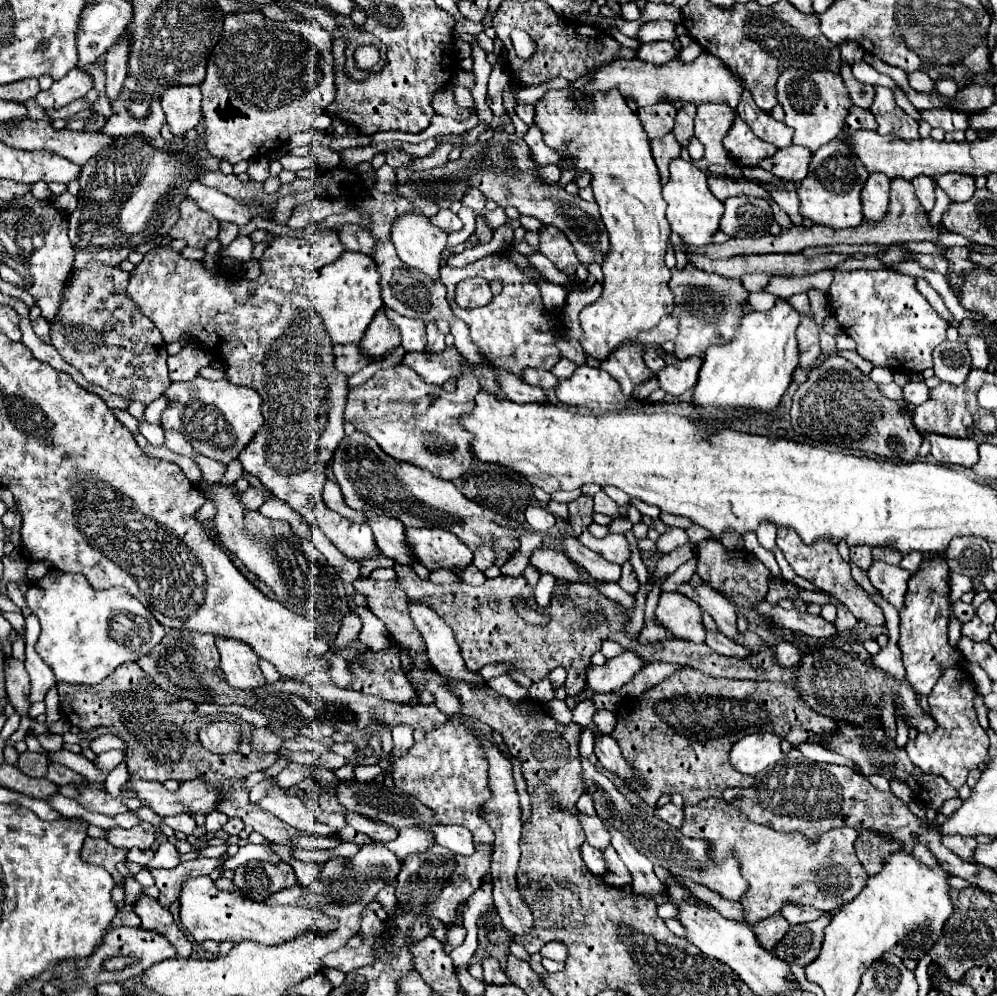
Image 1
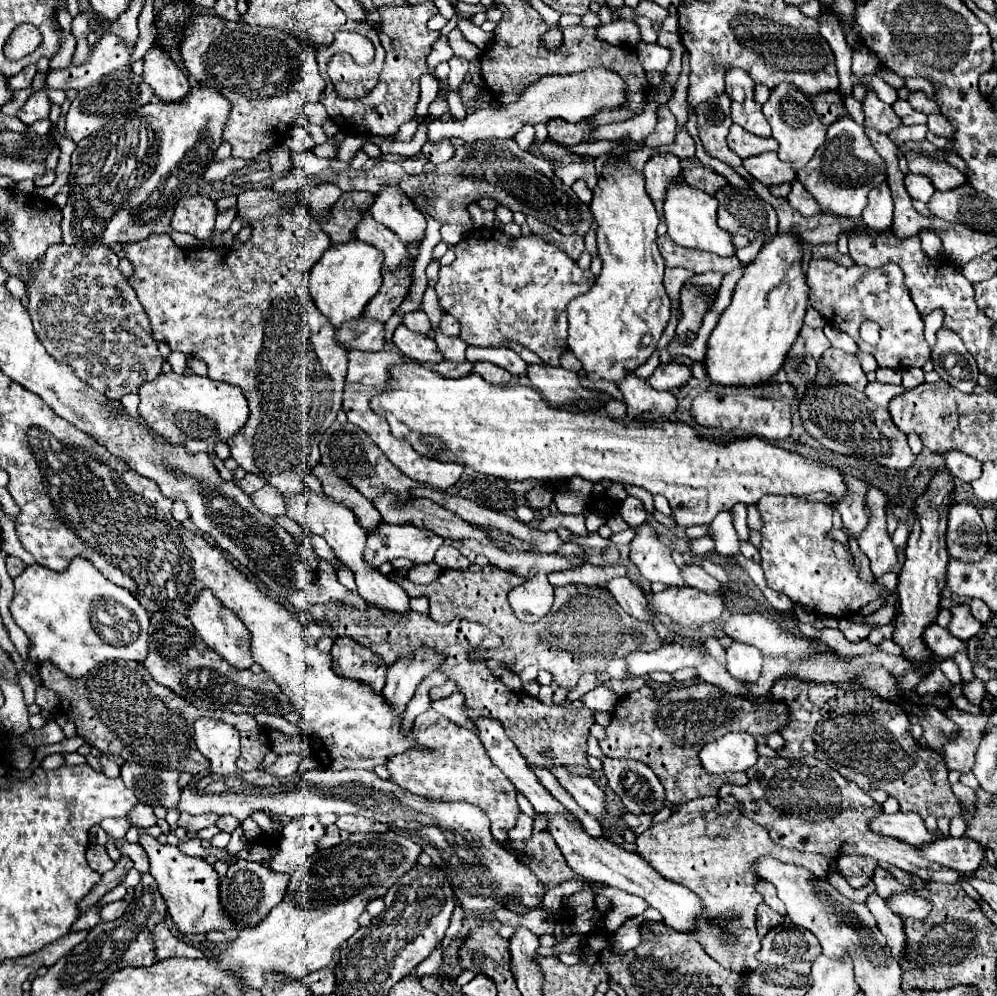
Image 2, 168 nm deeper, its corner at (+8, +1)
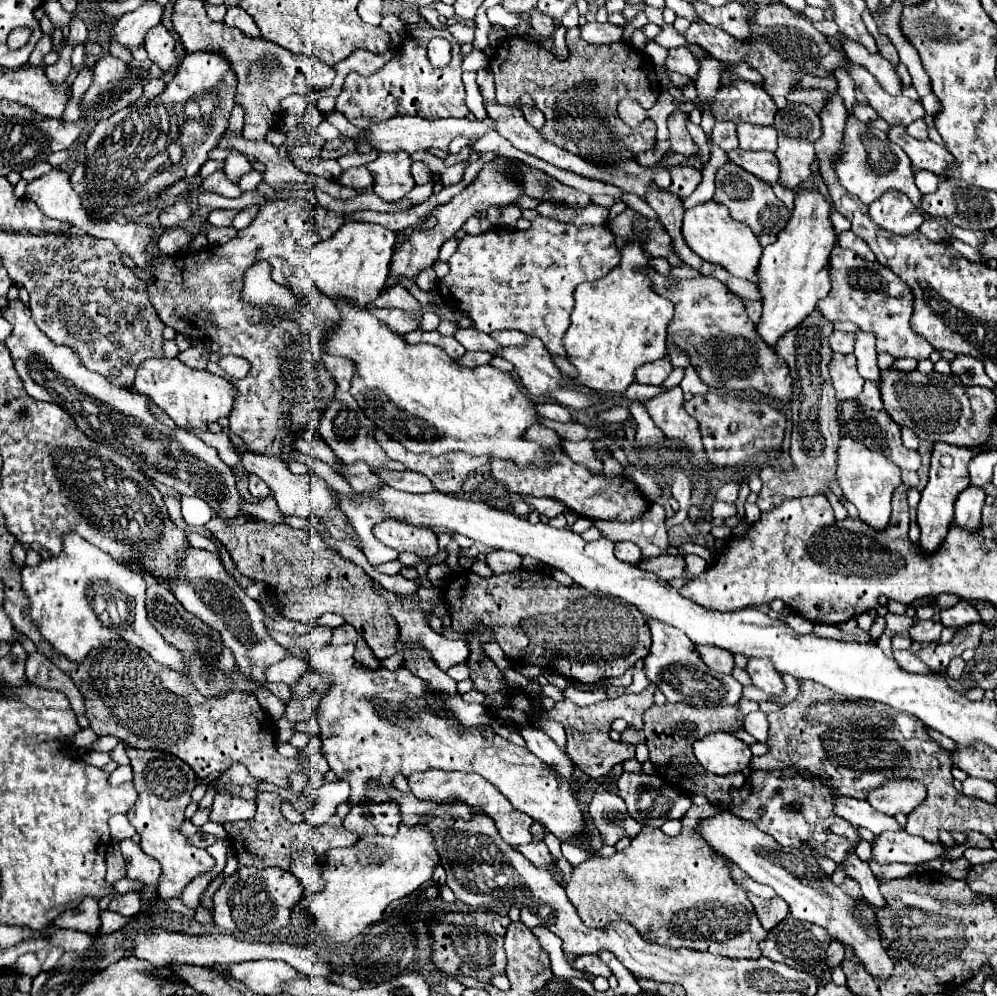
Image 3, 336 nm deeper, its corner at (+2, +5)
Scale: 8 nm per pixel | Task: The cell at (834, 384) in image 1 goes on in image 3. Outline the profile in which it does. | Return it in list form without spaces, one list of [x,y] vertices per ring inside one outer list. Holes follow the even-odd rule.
[[[856,399],[838,401],[838,413],[840,413],[840,431],[844,435],[860,439],[860,443],[864,443],[866,447],[870,447],[872,451],[882,451],[900,469],[918,471],[918,467],[920,467],[920,455],[918,455],[918,451],[910,451],[910,449],[906,449],[902,445],[900,427],[898,427],[898,423],[894,423],[890,419],[890,415],[886,415],[884,411],[872,411],[868,407],[862,407]]]

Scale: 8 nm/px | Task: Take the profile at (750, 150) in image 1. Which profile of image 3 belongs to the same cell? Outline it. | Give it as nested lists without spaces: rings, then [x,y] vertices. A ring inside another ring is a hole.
[[[750,123],[738,125],[738,141],[742,149],[764,149],[764,151],[776,151],[776,129],[774,127],[758,127]]]

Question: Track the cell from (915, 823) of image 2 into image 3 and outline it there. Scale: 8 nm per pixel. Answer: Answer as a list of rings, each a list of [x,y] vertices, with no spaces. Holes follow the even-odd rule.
[[[840,797],[836,801],[834,811],[850,823],[870,829],[874,835],[880,835],[884,831],[900,831],[902,829],[894,817],[882,815],[882,813],[874,811],[874,807],[870,807],[870,803],[858,801],[852,797]]]

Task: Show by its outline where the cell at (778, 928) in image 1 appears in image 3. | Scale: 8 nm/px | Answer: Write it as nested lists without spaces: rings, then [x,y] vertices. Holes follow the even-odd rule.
[[[750,895],[750,901],[752,901],[752,905],[756,909],[756,915],[758,915],[758,919],[760,919],[760,923],[762,923],[762,927],[766,931],[770,931],[772,927],[776,927],[790,913],[788,903],[784,899],[780,899],[780,897],[774,897],[774,899],[768,901],[768,899]]]

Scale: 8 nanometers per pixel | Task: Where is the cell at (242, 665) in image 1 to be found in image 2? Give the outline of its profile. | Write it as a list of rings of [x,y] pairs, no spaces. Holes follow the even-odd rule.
[[[202,589],[200,595],[196,595],[196,599],[190,603],[186,613],[188,613],[188,619],[192,621],[194,629],[198,631],[198,635],[208,643],[208,647],[212,647],[218,655],[222,655],[232,667],[248,669],[254,663],[254,659],[250,655],[250,631],[240,621],[240,617],[232,609],[224,607],[220,603],[220,599],[214,597],[210,591]]]

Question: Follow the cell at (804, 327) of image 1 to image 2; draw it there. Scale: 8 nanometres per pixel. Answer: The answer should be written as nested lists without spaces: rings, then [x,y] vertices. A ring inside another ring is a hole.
[[[804,325],[802,331],[800,331],[800,335],[804,335],[806,347],[808,347],[808,351],[810,351],[816,359],[820,359],[820,355],[830,347],[830,341],[828,341],[826,335],[822,333],[822,329],[812,329],[812,327]]]

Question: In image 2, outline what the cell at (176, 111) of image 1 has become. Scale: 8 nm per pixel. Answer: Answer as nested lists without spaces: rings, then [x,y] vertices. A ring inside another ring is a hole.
[[[156,45],[144,55],[144,79],[164,101],[182,99],[190,91],[184,71]]]

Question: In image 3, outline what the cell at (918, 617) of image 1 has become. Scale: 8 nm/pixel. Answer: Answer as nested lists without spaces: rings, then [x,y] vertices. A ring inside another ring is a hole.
[[[934,443],[934,453],[932,453],[932,467],[930,467],[930,479],[926,489],[922,491],[922,499],[918,503],[918,525],[920,525],[920,553],[922,555],[932,555],[934,551],[938,551],[938,547],[942,547],[948,529],[954,521],[954,501],[960,495],[962,489],[966,489],[970,485],[968,479],[968,461],[978,455],[978,449],[968,449],[968,447],[950,447],[946,443]],[[944,457],[950,457],[950,465],[942,465]]]

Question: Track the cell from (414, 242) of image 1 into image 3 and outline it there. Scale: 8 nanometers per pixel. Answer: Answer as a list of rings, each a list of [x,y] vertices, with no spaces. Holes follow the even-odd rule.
[[[404,151],[380,153],[376,161],[368,163],[368,169],[374,175],[374,193],[388,203],[398,203],[404,199],[414,187],[410,163],[410,155]]]

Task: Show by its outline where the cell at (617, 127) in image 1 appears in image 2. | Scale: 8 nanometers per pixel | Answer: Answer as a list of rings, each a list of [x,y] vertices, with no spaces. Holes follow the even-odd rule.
[[[618,145],[612,151],[612,157],[604,165],[604,179],[598,181],[598,187],[594,189],[594,199],[590,203],[594,219],[598,221],[598,253],[602,257],[602,273],[588,293],[572,299],[566,307],[570,325],[568,349],[574,353],[576,359],[580,359],[582,369],[592,381],[606,379],[618,383],[626,373],[644,365],[648,357],[656,351],[658,339],[662,337],[662,331],[666,329],[670,319],[670,299],[662,285],[664,259],[656,245],[656,227],[660,219],[652,199],[648,199],[648,193],[644,189],[642,173],[634,171],[626,163],[620,163],[620,155],[628,151],[630,149],[626,145]]]

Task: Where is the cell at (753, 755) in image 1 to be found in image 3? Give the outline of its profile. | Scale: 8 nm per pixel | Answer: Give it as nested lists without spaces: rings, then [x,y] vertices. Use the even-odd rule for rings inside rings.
[[[714,731],[704,739],[698,739],[694,743],[694,755],[698,763],[714,775],[744,771],[750,767],[752,759],[750,747],[728,731]]]

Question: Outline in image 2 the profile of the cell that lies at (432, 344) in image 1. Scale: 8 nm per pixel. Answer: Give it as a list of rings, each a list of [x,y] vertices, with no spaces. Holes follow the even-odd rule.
[[[412,311],[412,313],[406,313],[402,317],[402,323],[414,331],[414,333],[428,333],[430,331],[430,321],[428,321],[428,315],[424,311]]]

